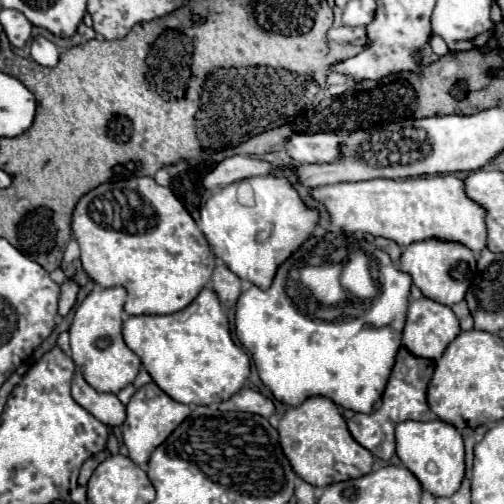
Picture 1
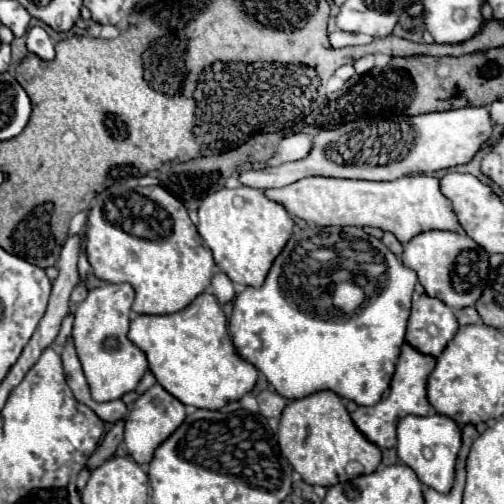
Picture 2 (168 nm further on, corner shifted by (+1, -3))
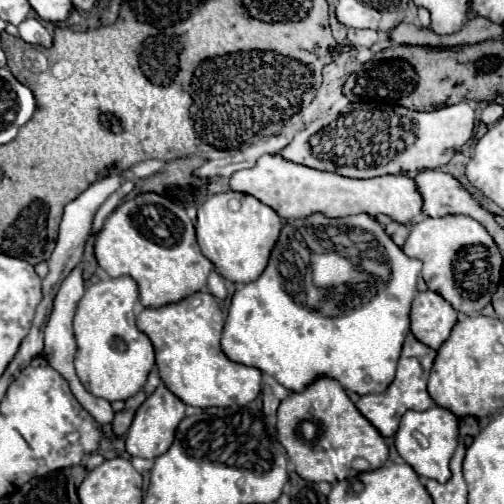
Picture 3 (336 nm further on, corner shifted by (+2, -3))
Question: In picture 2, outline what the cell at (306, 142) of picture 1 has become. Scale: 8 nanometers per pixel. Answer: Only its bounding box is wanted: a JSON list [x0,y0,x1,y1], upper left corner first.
[265,134,311,166]

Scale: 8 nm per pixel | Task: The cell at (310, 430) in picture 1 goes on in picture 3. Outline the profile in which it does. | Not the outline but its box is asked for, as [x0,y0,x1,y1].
[277,378,388,482]

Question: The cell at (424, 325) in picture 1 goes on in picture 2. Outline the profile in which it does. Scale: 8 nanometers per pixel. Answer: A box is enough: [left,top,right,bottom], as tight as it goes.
[407,294,457,356]

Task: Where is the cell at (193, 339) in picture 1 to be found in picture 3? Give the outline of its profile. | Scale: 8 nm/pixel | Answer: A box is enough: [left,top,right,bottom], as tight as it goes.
[136,292,262,408]

